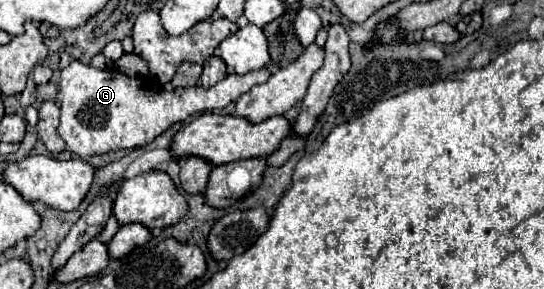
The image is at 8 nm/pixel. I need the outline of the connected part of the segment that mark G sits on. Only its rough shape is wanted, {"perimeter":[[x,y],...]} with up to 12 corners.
{"perimeter":[[81,61],[61,69],[57,131],[81,159],[151,143],[271,73],[165,91]]}

